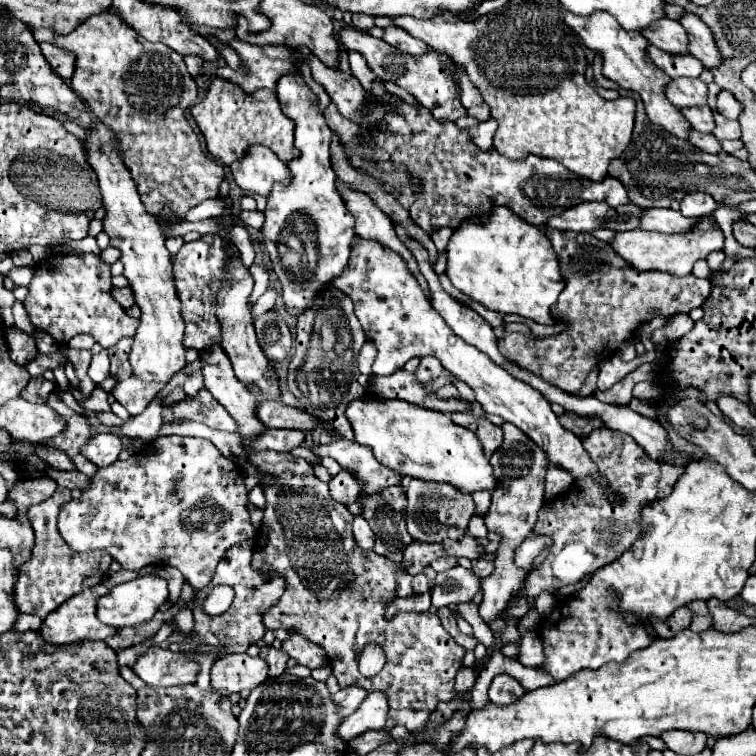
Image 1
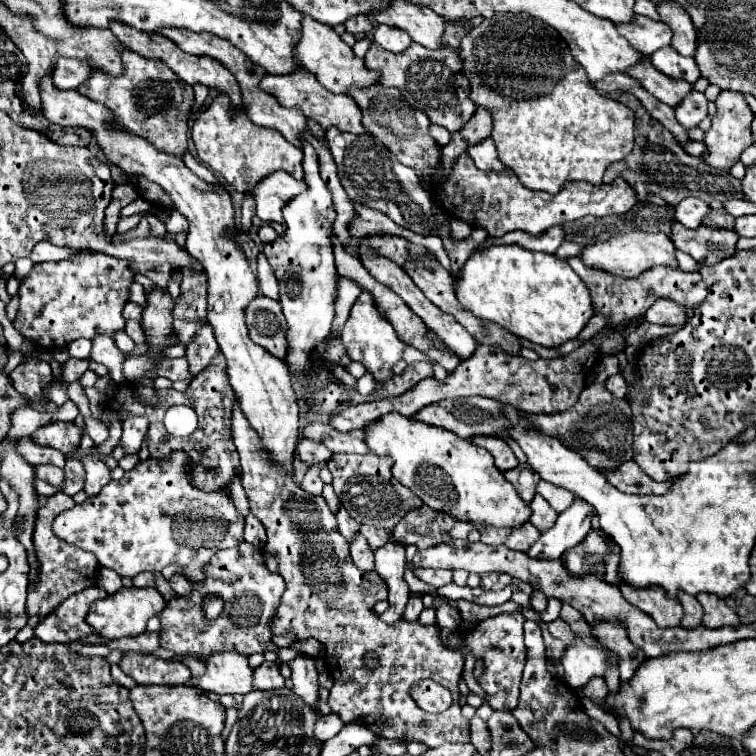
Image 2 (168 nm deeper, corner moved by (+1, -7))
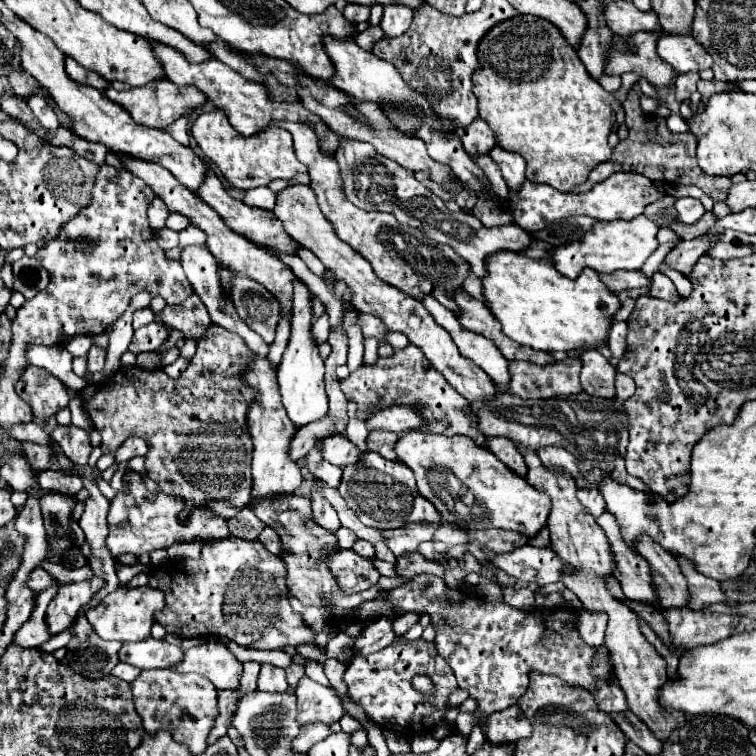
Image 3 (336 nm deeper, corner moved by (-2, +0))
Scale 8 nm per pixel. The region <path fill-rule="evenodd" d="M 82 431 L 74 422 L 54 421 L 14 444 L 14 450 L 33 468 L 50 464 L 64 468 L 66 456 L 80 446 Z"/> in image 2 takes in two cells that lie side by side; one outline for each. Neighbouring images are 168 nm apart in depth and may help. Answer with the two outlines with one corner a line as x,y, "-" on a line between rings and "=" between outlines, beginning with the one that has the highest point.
54,421
37,428
30,439
37,445
51,447
65,456
72,456
80,447
82,431
74,422
=
30,436
23,437
14,444
14,450
23,457
23,460
29,462
33,468
38,465
50,464
59,468
64,468
66,456
57,449
37,445
30,439

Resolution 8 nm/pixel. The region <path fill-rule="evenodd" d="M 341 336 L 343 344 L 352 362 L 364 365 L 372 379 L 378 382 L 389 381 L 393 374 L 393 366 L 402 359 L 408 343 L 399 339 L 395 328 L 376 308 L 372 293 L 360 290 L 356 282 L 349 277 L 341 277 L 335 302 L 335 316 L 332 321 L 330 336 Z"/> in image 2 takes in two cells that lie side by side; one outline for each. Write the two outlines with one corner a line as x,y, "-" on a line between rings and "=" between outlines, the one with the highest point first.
349,277
340,278
337,290
337,301
335,302
335,316
332,321
330,336
338,336
341,334
342,327
350,315
352,305
361,293
362,290
360,290
356,282
353,282
=
362,290
352,305
350,315
339,336
341,336
352,362
364,365
367,372
371,373
372,379
378,382
389,381
394,376
393,366
401,361
402,355
408,347
408,343
399,339
393,325
376,308
375,301
372,300
372,293
367,290

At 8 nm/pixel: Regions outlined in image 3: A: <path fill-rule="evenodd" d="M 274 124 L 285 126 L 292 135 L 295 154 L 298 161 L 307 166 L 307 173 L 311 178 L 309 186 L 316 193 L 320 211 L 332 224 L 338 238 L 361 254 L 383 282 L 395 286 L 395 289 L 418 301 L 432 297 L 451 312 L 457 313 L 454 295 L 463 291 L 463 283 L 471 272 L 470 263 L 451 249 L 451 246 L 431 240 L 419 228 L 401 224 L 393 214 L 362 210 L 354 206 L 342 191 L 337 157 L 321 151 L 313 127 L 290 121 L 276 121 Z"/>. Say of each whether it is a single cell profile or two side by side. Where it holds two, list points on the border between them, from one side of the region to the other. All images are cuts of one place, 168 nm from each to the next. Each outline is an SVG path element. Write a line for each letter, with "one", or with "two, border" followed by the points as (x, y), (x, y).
A: one

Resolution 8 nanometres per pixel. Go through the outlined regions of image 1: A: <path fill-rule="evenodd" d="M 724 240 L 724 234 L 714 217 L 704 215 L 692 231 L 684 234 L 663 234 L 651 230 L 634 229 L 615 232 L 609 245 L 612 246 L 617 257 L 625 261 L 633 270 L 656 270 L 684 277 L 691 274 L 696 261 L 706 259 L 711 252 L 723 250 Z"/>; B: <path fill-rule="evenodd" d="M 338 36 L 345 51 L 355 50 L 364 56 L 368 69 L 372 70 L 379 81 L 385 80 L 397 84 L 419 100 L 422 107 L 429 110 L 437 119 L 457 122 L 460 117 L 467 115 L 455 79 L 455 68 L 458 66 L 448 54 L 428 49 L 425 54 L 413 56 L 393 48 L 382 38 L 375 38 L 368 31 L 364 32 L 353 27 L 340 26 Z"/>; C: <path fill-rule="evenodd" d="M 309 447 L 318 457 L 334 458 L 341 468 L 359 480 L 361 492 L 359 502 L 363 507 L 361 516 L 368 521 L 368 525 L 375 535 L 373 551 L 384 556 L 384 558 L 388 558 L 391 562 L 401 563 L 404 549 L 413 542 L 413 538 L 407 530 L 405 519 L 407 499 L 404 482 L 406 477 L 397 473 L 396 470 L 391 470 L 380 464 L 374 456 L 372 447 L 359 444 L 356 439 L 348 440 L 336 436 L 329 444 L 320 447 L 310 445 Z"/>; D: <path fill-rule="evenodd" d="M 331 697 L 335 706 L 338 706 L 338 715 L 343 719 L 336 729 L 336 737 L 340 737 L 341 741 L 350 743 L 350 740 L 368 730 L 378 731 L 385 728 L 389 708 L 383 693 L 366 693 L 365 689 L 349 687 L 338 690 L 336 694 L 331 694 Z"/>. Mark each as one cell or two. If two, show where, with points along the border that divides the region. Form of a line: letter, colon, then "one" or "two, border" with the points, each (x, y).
A: one
B: one
C: two, border (403, 488), (389, 487), (377, 495), (361, 495)
D: two, border (367, 693), (357, 708), (342, 718)

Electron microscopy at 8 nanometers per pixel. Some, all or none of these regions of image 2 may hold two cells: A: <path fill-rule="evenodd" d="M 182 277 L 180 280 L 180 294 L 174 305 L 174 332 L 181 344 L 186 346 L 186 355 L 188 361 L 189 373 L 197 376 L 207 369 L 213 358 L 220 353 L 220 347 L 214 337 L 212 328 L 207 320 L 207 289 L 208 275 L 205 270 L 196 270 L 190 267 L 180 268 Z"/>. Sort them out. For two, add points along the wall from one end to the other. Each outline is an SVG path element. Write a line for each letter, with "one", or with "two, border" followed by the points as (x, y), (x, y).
A: two, border (207, 324), (201, 325), (196, 330), (193, 338), (186, 346)

